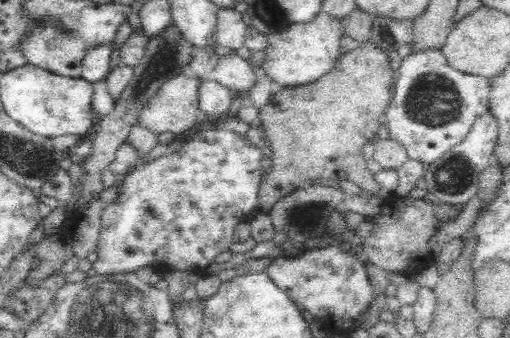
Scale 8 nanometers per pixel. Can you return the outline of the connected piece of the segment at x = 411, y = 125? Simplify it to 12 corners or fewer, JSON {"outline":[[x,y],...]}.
{"outline":[[411,51],[383,115],[421,164],[489,109],[489,81]]}

